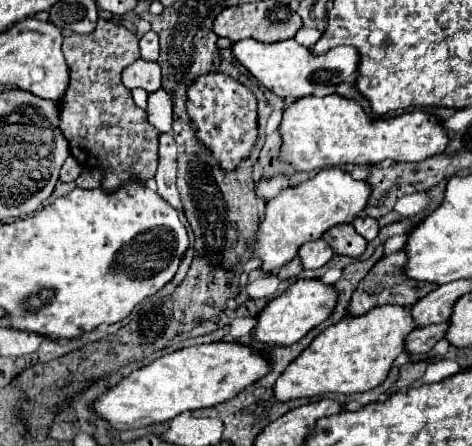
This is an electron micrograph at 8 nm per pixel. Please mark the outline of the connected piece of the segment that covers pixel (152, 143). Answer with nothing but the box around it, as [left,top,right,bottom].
[60,19,158,189]

